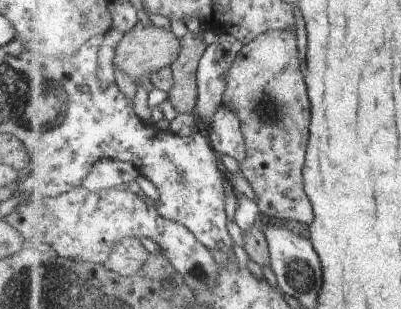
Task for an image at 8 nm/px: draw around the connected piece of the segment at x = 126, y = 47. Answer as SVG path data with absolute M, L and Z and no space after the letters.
M145 26L142 29L133 29L125 35L117 45L113 58L115 69L126 71L133 77L143 77L161 71L173 65L182 52L182 38L177 37L170 29L158 26Z

